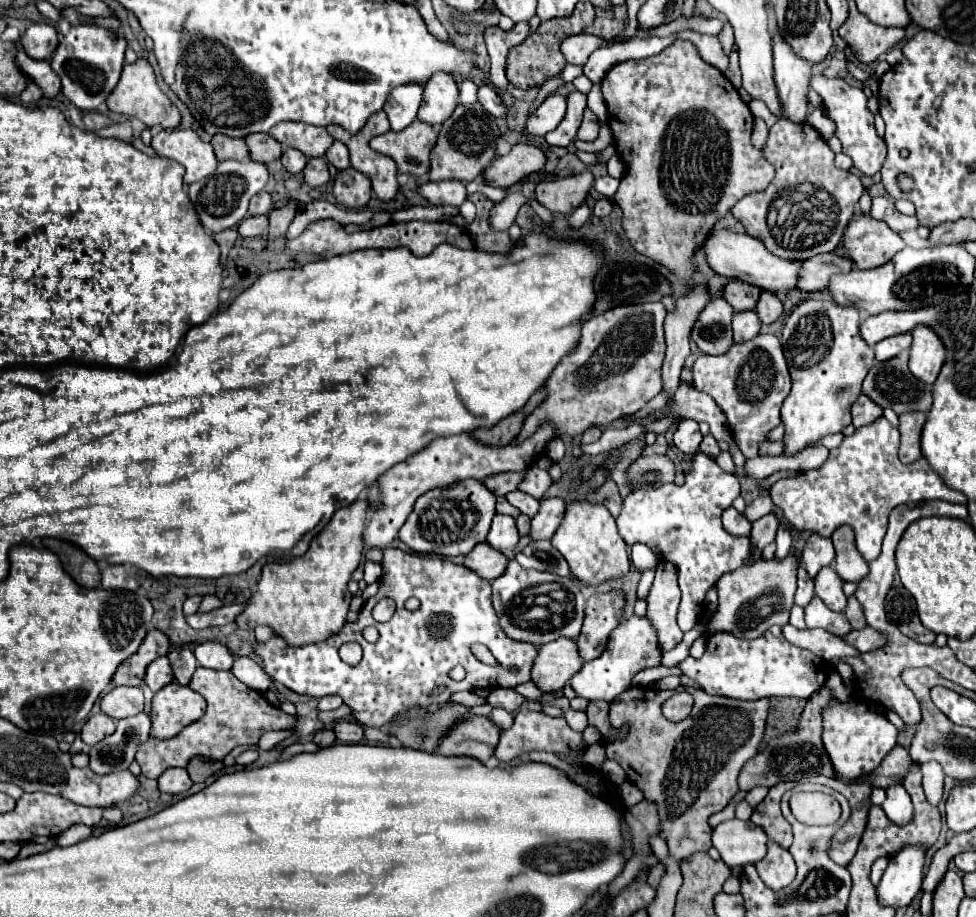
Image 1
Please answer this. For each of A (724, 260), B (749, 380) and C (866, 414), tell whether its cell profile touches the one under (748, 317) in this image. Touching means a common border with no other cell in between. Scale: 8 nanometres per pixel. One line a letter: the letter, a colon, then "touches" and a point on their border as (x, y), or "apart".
A: apart
B: touches (748, 340)
C: apart

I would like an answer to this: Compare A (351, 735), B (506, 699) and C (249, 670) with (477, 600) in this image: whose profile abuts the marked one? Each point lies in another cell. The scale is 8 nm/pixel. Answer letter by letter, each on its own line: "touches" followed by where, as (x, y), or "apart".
A: touches (356, 721)
B: touches (502, 687)
C: touches (268, 673)

